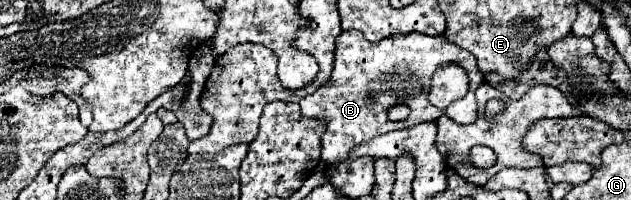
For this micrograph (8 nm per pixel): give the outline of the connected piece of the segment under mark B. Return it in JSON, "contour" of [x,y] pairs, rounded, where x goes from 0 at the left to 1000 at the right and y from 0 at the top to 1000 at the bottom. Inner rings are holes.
{"contour":[[[544,155],[531,195],[531,315],[525,385],[496,475],[474,505],[483,585],[506,585],[518,615],[518,655],[509,685],[509,795],[518,825],[531,825],[547,805],[550,765],[563,725],[582,715],[604,665],[693,605],[699,565],[677,505],[677,445],[683,435],[686,365],[712,315],[724,315],[740,355],[743,475],[715,515],[705,565],[724,615],[750,615],[756,595],[753,445],[769,405],[769,385],[743,255],[712,215],[705,185],[648,165],[585,215],[569,155]],[[632,515],[642,515],[651,545],[648,585],[642,605],[616,605],[613,555]]]}

